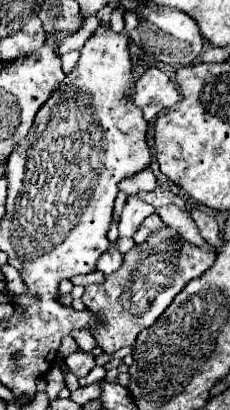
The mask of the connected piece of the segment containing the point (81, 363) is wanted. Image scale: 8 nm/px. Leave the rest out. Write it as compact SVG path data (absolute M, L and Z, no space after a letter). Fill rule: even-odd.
M74 351L72 355L68 355L66 359L66 365L70 367L70 371L76 375L76 377L86 377L94 367L94 355L86 353L86 351Z

